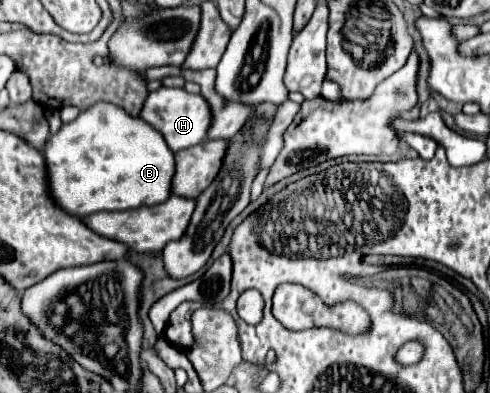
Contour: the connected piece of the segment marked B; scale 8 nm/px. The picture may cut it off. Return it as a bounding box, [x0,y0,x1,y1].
[42,102,174,218]

